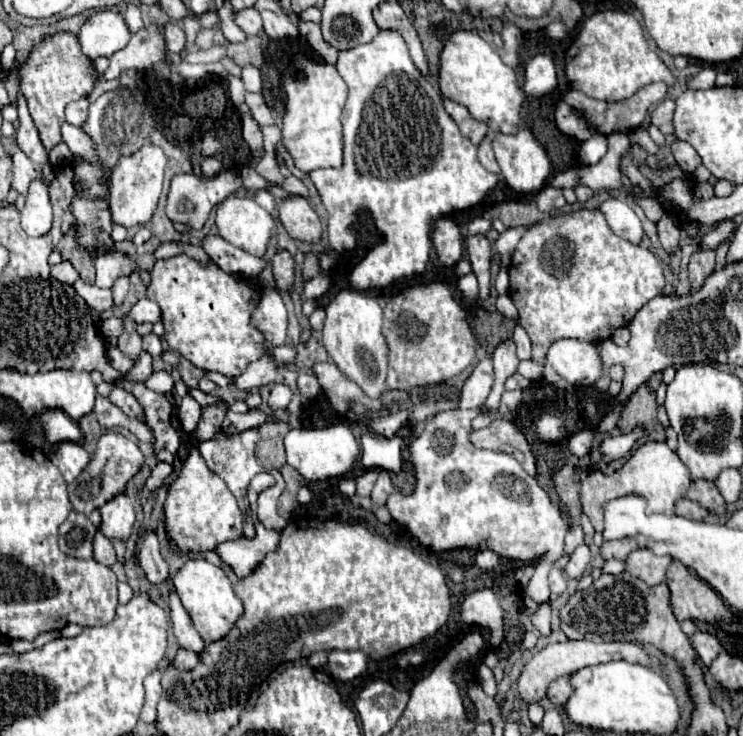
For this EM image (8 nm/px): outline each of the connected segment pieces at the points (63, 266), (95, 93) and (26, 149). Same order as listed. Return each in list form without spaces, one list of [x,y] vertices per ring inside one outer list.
[[[60,262],[56,266],[50,266],[50,274],[62,284],[74,284],[74,280],[78,278],[78,272],[72,268],[70,262]]]
[[[116,78],[116,80],[98,80],[96,82],[96,86],[94,86],[94,90],[92,90],[92,94],[88,96],[88,100],[90,102],[94,102],[98,96],[102,96],[104,92],[108,92],[108,90],[114,90],[114,88],[118,88],[120,86],[120,80]]]
[[[18,94],[16,108],[18,108],[18,120],[20,120],[18,132],[16,132],[16,142],[18,142],[20,150],[40,166],[48,164],[48,152],[46,152],[46,148],[42,148],[42,142],[38,140],[38,130],[34,128],[32,120],[30,120],[26,98],[22,94]]]

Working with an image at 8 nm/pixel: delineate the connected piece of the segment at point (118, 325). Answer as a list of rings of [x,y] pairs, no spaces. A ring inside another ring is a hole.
[[[110,316],[102,321],[102,332],[108,332],[112,337],[118,337],[122,334],[122,320],[116,316]]]

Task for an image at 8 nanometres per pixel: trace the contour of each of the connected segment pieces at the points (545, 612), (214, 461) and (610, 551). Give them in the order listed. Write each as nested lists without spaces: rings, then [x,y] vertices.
[[[548,602],[540,604],[538,612],[534,616],[530,616],[530,620],[540,630],[542,636],[550,636],[550,604]]]
[[[258,430],[242,432],[242,436],[222,436],[218,432],[212,440],[198,444],[200,454],[202,454],[204,462],[208,464],[208,468],[228,484],[230,492],[234,494],[240,508],[244,510],[244,538],[254,538],[254,526],[252,526],[252,520],[248,518],[250,508],[248,508],[248,498],[246,498],[246,486],[258,472],[262,472],[262,466],[258,466],[258,460],[256,460],[256,454],[254,454],[254,448],[256,448],[258,440],[260,440]]]
[[[622,538],[622,540],[610,540],[610,542],[604,542],[600,552],[606,560],[610,558],[618,558],[618,560],[626,560],[630,552],[634,550],[642,550],[646,546],[640,546],[634,538]]]

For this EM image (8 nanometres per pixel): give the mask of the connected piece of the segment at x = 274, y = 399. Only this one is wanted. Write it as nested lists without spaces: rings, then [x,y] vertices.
[[[274,384],[270,390],[270,398],[268,398],[268,406],[272,410],[284,410],[288,406],[288,402],[292,400],[292,392],[286,384]]]

